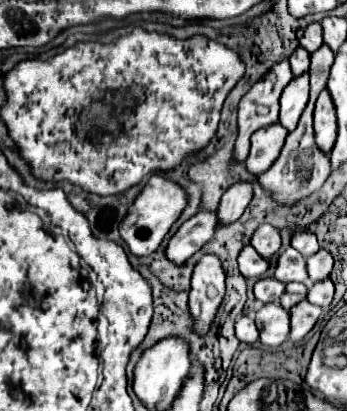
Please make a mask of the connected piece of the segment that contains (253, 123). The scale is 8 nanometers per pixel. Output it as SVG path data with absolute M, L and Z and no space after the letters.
M288 60L276 64L268 74L266 78L262 78L260 82L256 82L246 94L244 98L240 100L240 106L238 106L238 138L236 138L236 144L234 144L234 162L236 164L242 164L246 158L248 158L248 150L250 150L250 136L252 132L256 132L258 128L266 128L266 126L272 126L278 122L278 100L280 100L280 94L282 90L286 88L286 84L292 80L292 72L290 72L290 64Z

